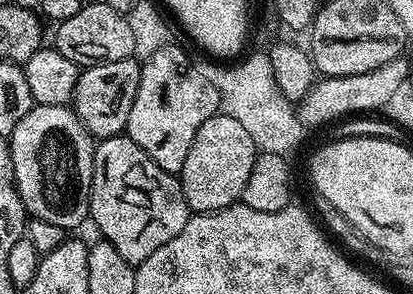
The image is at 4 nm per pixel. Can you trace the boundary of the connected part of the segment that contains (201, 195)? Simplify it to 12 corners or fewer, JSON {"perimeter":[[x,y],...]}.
{"perimeter":[[207,118],[179,173],[190,213],[238,203],[259,151],[242,123]]}

